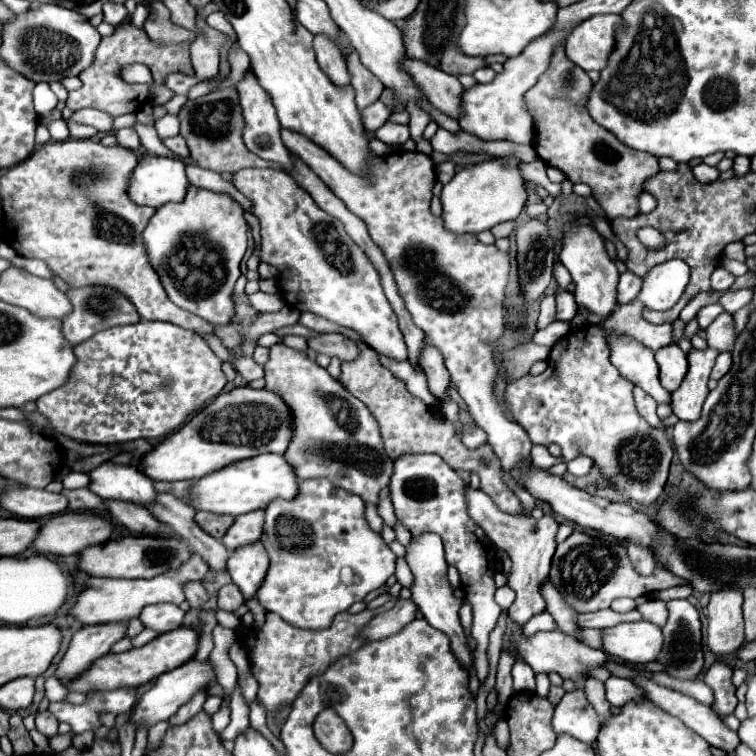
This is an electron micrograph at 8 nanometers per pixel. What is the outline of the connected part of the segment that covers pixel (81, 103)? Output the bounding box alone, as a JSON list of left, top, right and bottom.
[66,22,194,116]

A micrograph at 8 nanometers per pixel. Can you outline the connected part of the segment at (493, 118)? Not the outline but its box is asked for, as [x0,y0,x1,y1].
[460,30,572,144]

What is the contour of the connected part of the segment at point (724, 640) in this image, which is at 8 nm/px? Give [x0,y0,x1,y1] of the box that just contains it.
[708,588,744,654]

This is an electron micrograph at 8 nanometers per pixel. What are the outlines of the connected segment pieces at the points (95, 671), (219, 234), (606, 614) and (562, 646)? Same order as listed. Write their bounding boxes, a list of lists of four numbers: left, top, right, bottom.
[[66,628,198,694],[142,184,248,324],[576,608,642,628],[514,630,608,688]]

